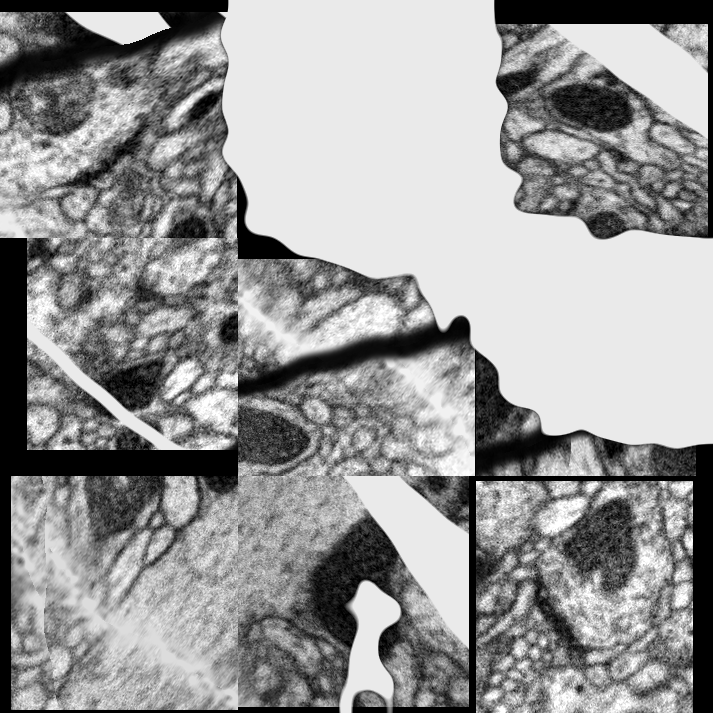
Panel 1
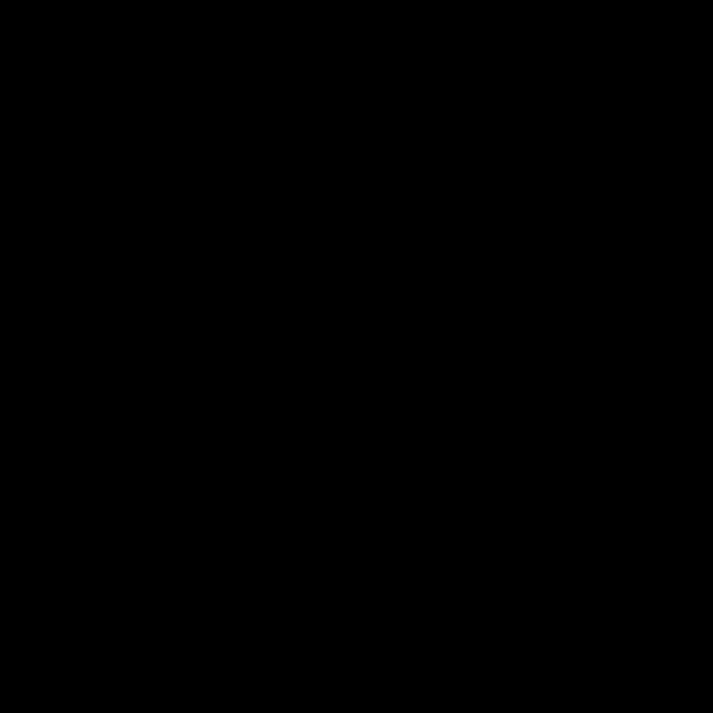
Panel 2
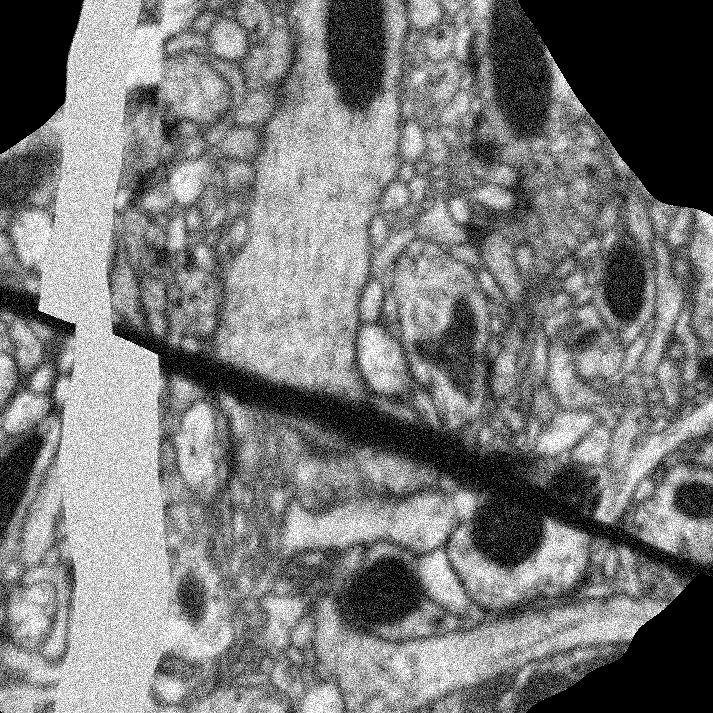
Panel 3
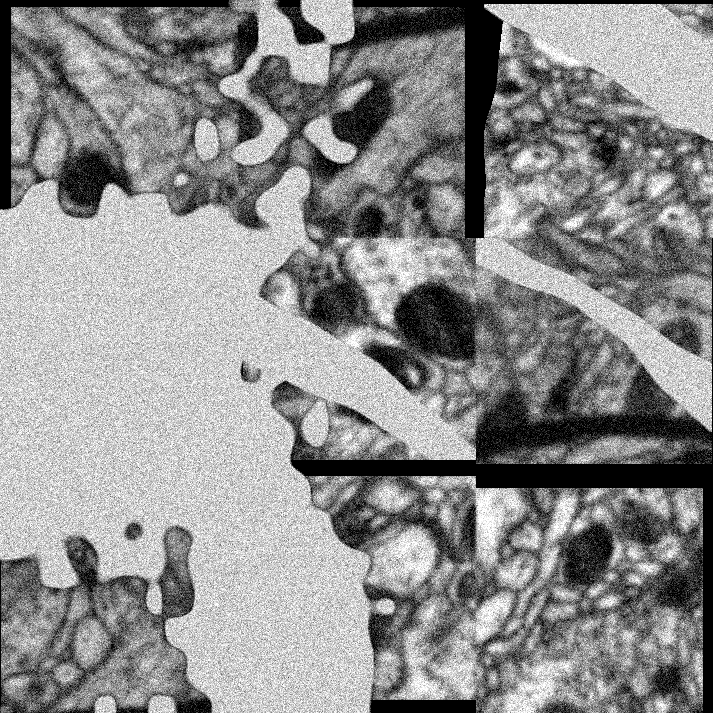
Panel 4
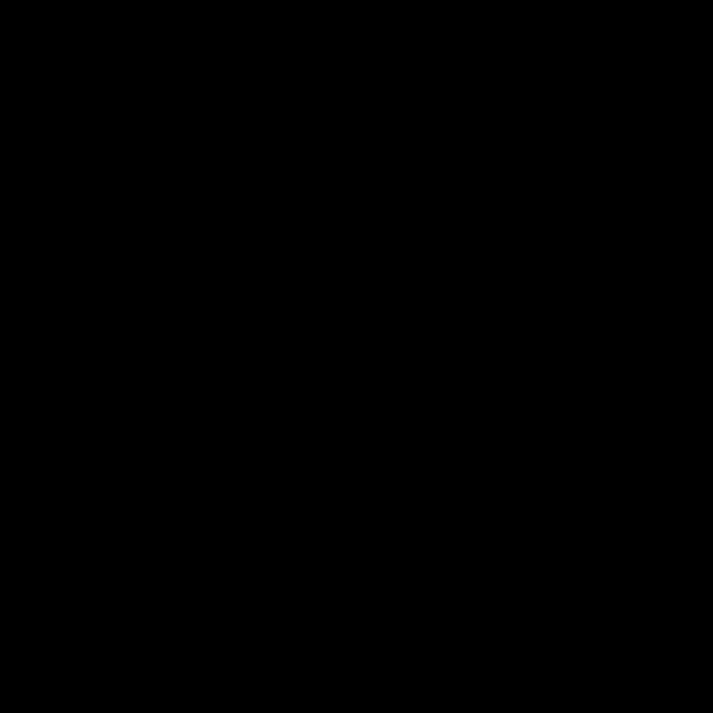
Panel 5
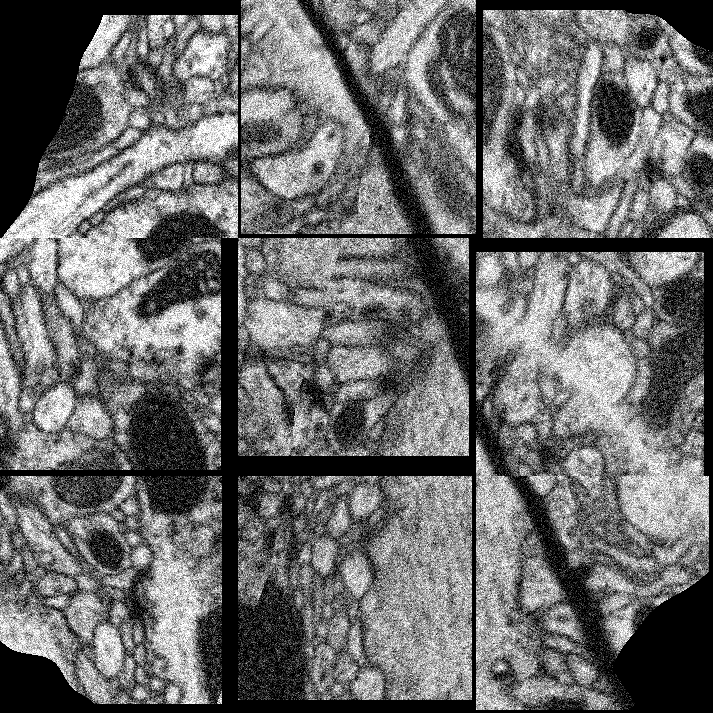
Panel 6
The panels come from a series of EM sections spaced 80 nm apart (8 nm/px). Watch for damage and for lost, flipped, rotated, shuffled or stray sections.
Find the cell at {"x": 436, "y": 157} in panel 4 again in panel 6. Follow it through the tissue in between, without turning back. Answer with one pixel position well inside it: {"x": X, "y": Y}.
{"x": 548, "y": 583}

